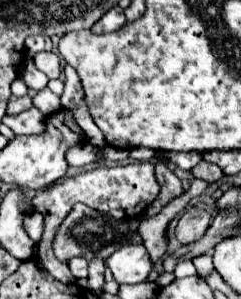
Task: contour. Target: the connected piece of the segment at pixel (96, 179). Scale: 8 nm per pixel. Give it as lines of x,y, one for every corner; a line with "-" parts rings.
149,161
133,163
133,165
99,167
99,169
85,171
75,177
65,177
65,179
53,183
53,187
47,187
45,191
41,191
41,207
37,209
35,205
31,205
31,209
41,211
45,217
45,233
43,233
43,239
37,243
39,261
61,283
75,283
75,277
71,275
67,263
59,263
51,249
55,229
61,225
61,219
65,219
65,215
71,211
73,203
85,203
97,211
109,213
115,219
131,219
131,217
141,217
145,207
155,201
157,193
159,193
159,185
155,181
155,167

